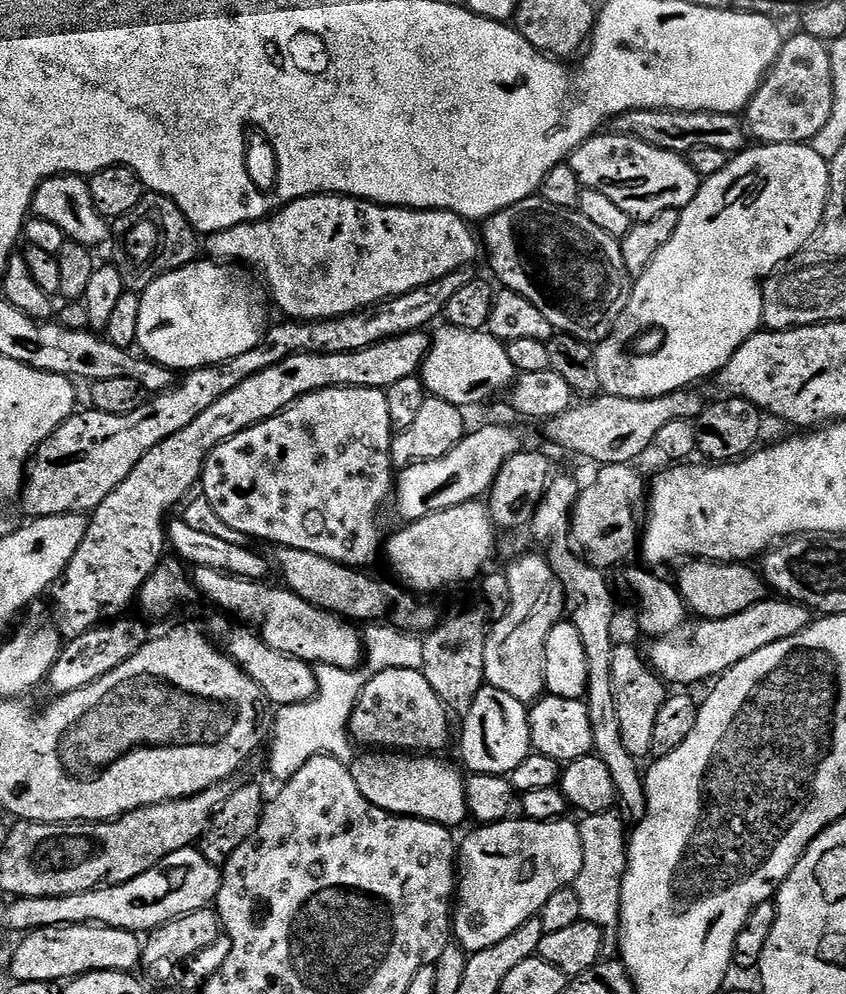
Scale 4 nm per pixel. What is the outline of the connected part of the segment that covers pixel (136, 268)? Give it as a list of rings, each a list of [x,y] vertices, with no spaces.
[[[148,192],[142,202],[138,202],[134,210],[130,210],[130,214],[115,221],[114,240],[115,236],[114,263],[122,274],[125,289],[129,292],[147,292],[150,282],[154,282],[159,276],[193,263],[202,248],[198,233],[186,214],[182,214],[175,202],[161,196],[159,192]]]

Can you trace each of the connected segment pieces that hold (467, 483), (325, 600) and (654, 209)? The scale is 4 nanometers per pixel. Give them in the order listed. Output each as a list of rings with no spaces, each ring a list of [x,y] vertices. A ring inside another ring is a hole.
[[[488,424],[485,428],[478,429],[477,432],[469,431],[458,442],[458,446],[454,446],[454,450],[450,450],[450,454],[442,454],[442,458],[430,458],[426,462],[418,462],[411,464],[409,468],[399,469],[394,480],[394,504],[396,500],[397,514],[401,516],[401,521],[411,522],[487,497],[494,478],[498,478],[502,466],[506,466],[506,462],[510,462],[510,458],[514,458],[514,454],[525,451],[525,448],[523,434],[508,424]]]
[[[273,547],[270,560],[280,571],[283,587],[298,594],[310,606],[318,606],[335,616],[343,616],[349,622],[380,622],[387,618],[393,628],[403,628],[417,634],[427,634],[436,627],[438,615],[428,604],[419,604],[411,591],[405,590],[399,583],[388,580],[371,580],[367,571],[351,568],[322,558],[322,554],[310,554],[293,548]]]
[[[597,134],[582,146],[578,146],[578,150],[570,157],[572,169],[574,174],[578,174],[584,188],[598,190],[598,194],[606,194],[606,198],[612,199],[620,209],[626,210],[626,214],[631,216],[633,221],[649,220],[654,218],[654,214],[662,214],[662,210],[684,208],[698,194],[702,178],[694,170],[691,159],[685,158],[678,152],[650,146],[633,136],[604,135]]]

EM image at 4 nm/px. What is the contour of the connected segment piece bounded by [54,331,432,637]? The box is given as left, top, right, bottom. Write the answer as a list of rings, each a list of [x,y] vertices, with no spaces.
[[[427,331],[402,334],[398,338],[383,340],[380,344],[370,346],[366,350],[354,350],[346,354],[318,354],[317,352],[303,352],[297,356],[286,358],[251,378],[241,382],[230,394],[225,394],[214,402],[204,413],[198,414],[190,426],[178,430],[178,434],[170,434],[166,442],[158,442],[130,474],[126,474],[126,482],[118,486],[91,513],[90,523],[86,534],[82,538],[82,546],[70,558],[64,575],[55,585],[56,604],[62,615],[68,619],[69,637],[80,636],[84,632],[97,627],[105,621],[111,622],[123,617],[124,612],[132,604],[132,599],[141,595],[144,584],[154,574],[154,570],[165,559],[166,553],[166,521],[176,503],[182,501],[184,495],[195,483],[202,480],[204,464],[208,460],[208,453],[223,440],[237,436],[242,430],[253,428],[263,420],[274,418],[296,400],[306,394],[326,390],[327,388],[378,388],[386,390],[394,386],[394,382],[402,378],[417,375],[424,367],[424,359],[432,345],[432,336]]]

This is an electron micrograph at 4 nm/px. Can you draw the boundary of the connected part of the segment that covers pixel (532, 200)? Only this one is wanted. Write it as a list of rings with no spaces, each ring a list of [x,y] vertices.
[[[539,194],[498,210],[489,220],[483,221],[482,228],[482,244],[488,247],[493,274],[504,283],[501,285],[507,291],[522,294],[522,298],[534,302],[534,306],[546,314],[546,322],[550,322],[557,333],[595,346],[613,331],[620,315],[626,310],[634,283],[622,262],[617,237],[594,226],[594,222],[590,222],[590,218],[583,216],[579,210],[553,206]]]

